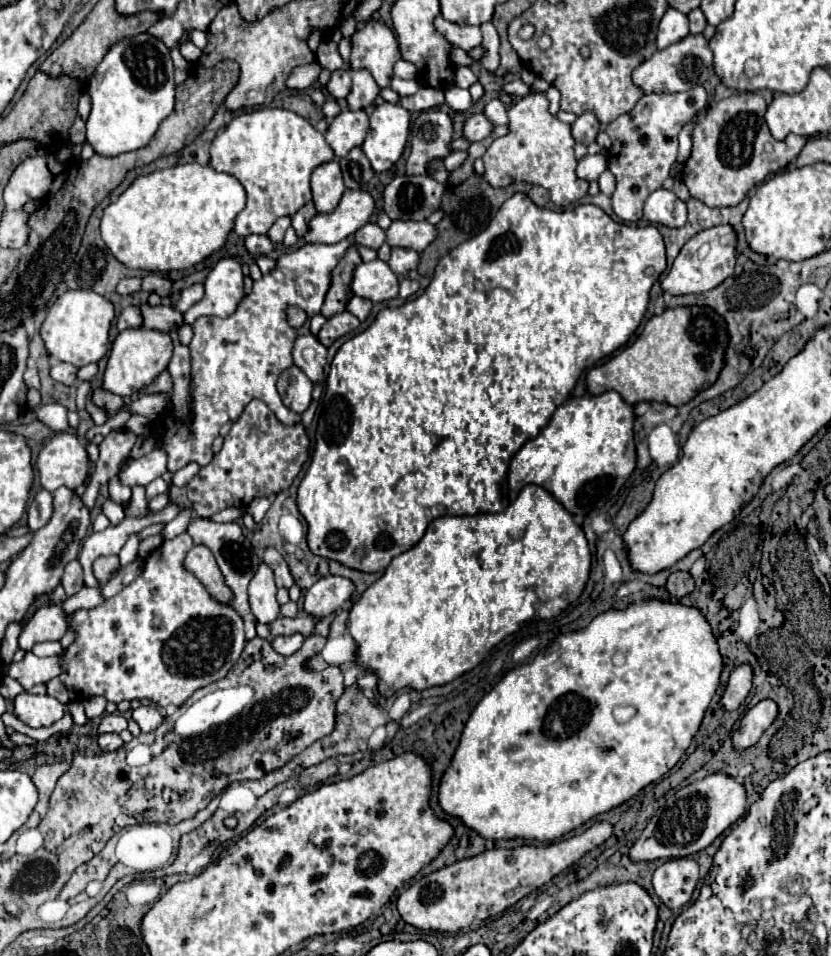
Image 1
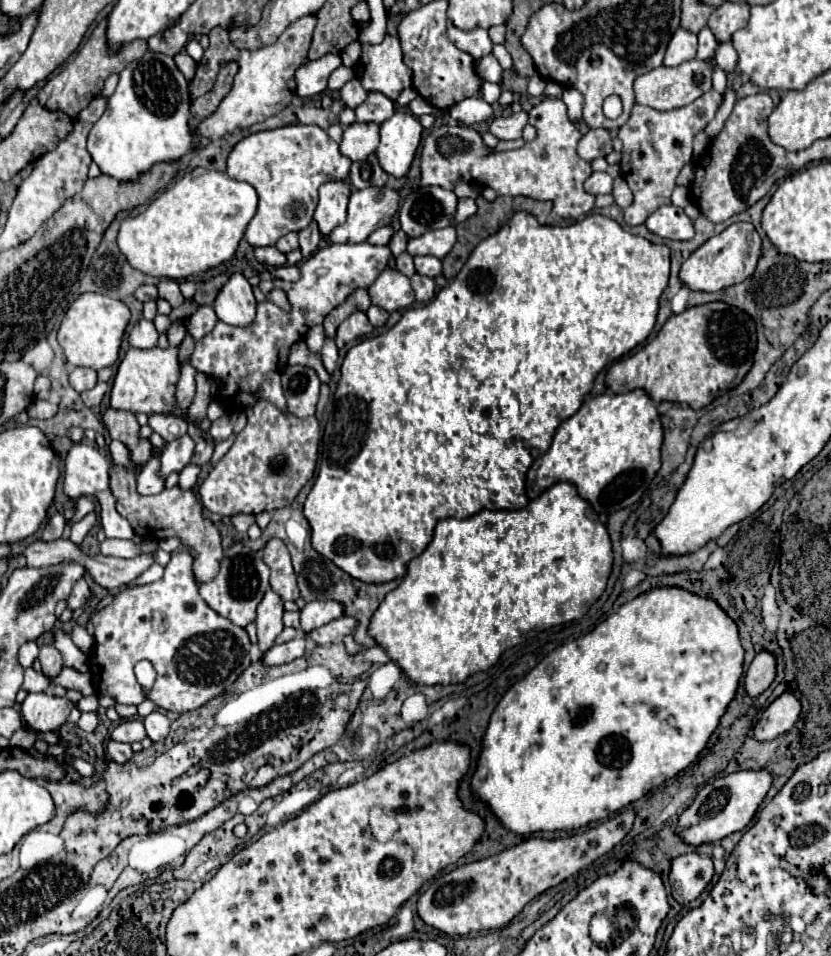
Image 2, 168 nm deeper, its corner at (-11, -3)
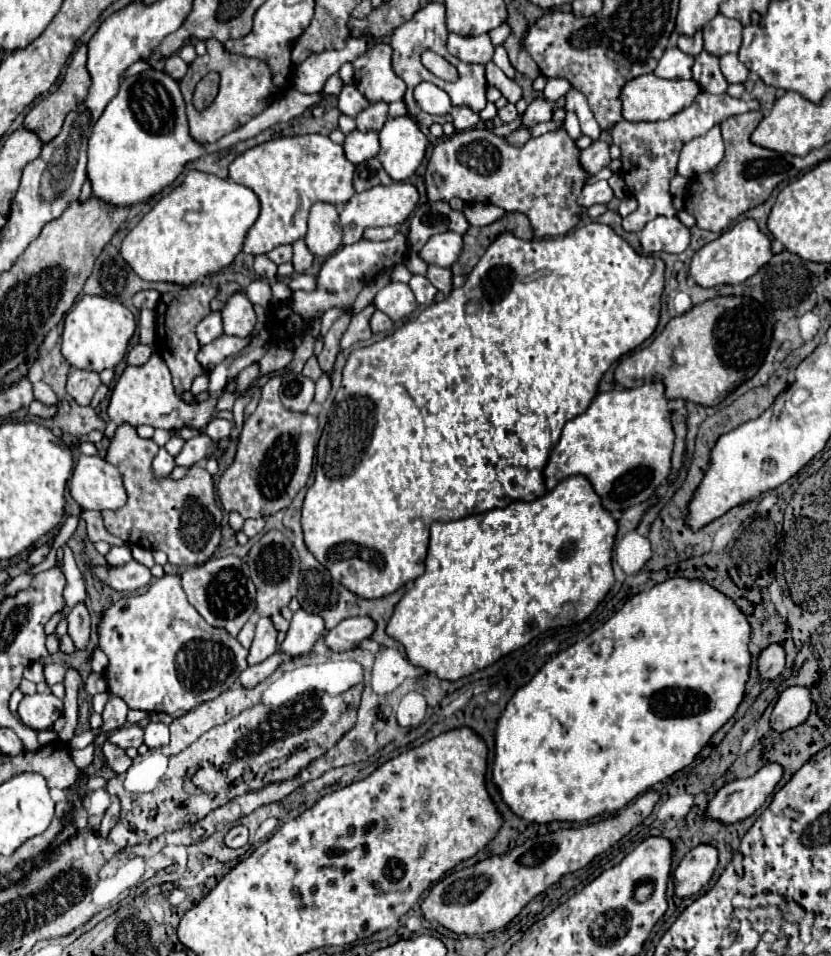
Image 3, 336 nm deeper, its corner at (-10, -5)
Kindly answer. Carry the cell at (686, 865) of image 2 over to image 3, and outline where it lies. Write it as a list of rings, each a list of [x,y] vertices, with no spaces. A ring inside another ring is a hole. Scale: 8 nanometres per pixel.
[[[699,845],[691,849],[673,873],[675,895],[677,897],[691,897],[697,895],[711,879],[717,867],[717,849],[711,845]]]

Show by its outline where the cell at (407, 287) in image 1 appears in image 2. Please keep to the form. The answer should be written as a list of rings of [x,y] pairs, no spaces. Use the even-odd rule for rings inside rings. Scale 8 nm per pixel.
[[[412,275],[410,277],[410,281],[412,281],[412,289],[414,289],[414,293],[416,293],[416,301],[424,301],[424,303],[428,303],[432,297],[434,297],[434,289],[436,289],[436,285],[434,285],[434,281],[430,279],[430,277],[424,277],[424,275]]]

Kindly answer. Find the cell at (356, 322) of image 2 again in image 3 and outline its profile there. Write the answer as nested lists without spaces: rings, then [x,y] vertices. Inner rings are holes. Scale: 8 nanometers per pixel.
[[[369,305],[369,307],[365,307],[363,311],[359,311],[359,313],[351,319],[351,323],[349,323],[347,331],[343,333],[341,349],[347,349],[347,347],[351,347],[351,345],[353,345],[353,343],[357,343],[357,341],[371,339],[371,335],[373,335],[373,333],[371,333],[371,329],[369,329],[369,319],[371,319],[373,311],[375,311],[375,307],[373,307],[373,305]]]

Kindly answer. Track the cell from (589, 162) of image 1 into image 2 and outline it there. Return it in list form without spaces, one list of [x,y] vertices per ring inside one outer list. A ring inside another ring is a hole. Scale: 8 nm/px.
[[[594,171],[586,183],[584,183],[584,189],[592,195],[600,195],[600,193],[612,193],[612,177],[608,173],[598,173]]]

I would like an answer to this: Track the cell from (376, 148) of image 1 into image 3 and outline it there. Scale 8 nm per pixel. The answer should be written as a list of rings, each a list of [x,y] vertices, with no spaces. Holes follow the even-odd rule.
[[[411,117],[389,119],[379,131],[379,161],[393,181],[409,179],[421,165],[427,149],[427,137]]]

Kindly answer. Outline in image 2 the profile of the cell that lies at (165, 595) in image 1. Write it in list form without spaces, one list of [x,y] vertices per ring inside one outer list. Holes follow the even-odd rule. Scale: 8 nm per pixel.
[[[186,549],[174,551],[170,563],[164,569],[164,577],[160,581],[148,585],[136,585],[130,589],[122,589],[110,605],[100,609],[94,617],[94,655],[92,655],[92,671],[96,679],[96,689],[100,695],[110,695],[116,703],[140,705],[144,695],[134,677],[134,665],[142,659],[148,659],[158,677],[150,691],[150,699],[162,707],[164,711],[192,711],[202,707],[206,701],[222,695],[250,665],[250,639],[242,627],[236,627],[230,619],[216,615],[200,597],[198,585],[192,573],[192,555]]]

